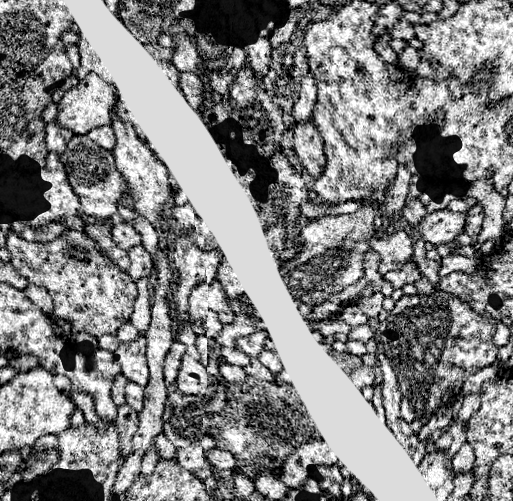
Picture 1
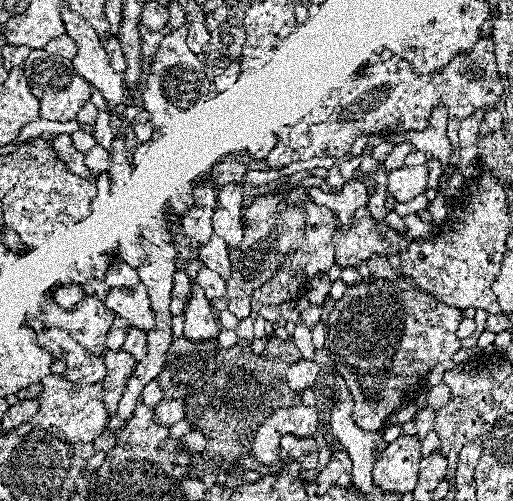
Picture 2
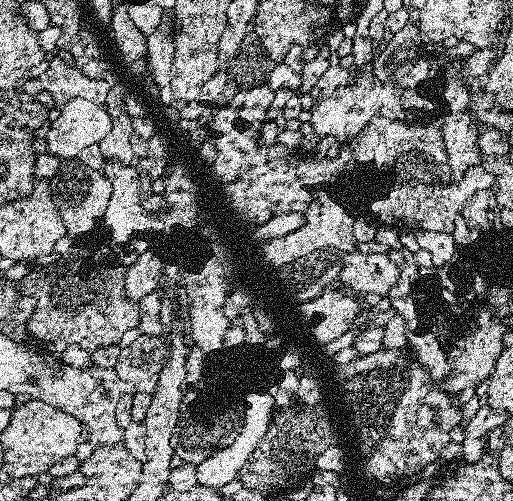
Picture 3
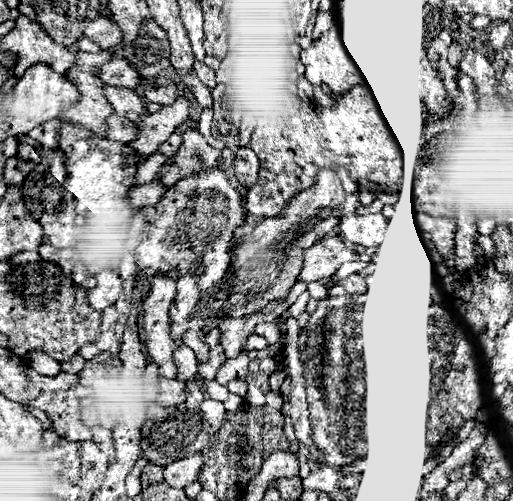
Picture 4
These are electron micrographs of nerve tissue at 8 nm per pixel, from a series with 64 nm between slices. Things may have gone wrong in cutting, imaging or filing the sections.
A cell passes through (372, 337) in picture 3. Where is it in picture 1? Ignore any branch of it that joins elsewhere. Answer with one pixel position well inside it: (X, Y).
(425, 288)

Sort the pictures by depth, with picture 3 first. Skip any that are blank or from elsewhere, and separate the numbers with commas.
3, 4, 1, 2

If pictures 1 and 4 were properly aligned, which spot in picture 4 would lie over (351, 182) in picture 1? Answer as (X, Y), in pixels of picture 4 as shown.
(282, 195)

